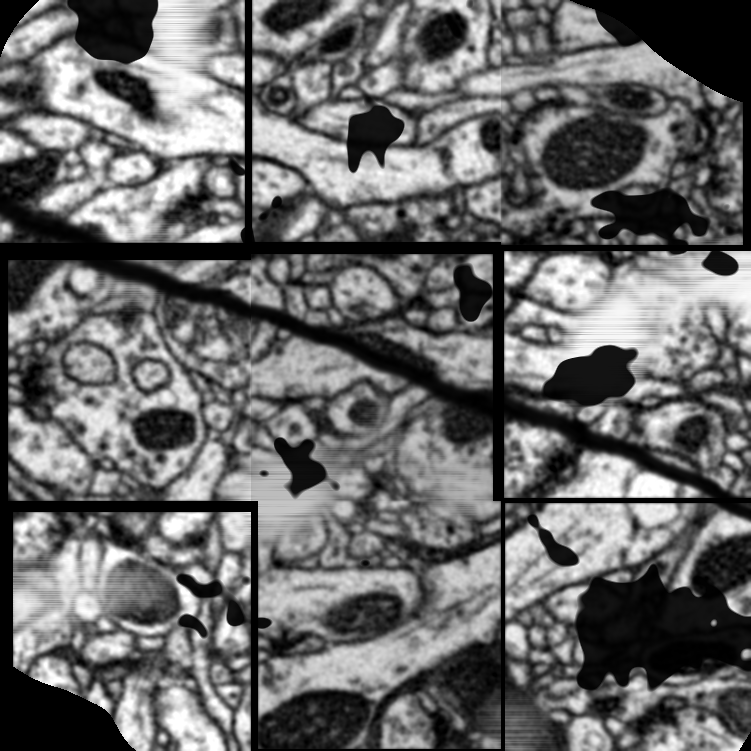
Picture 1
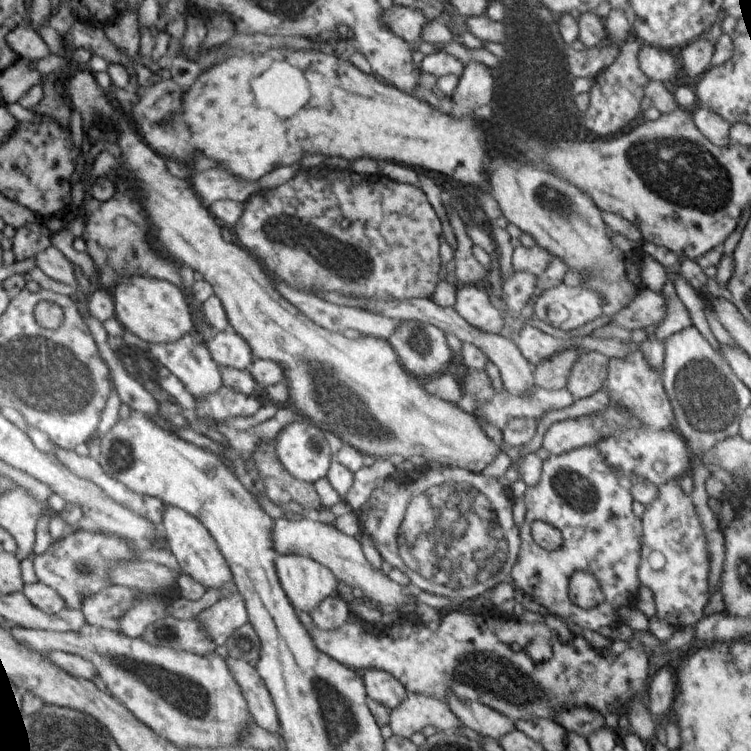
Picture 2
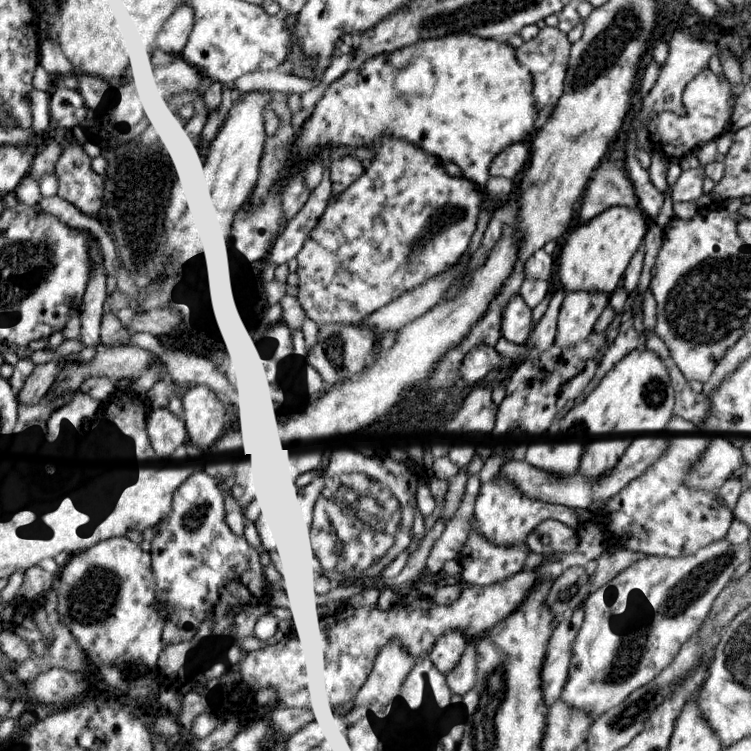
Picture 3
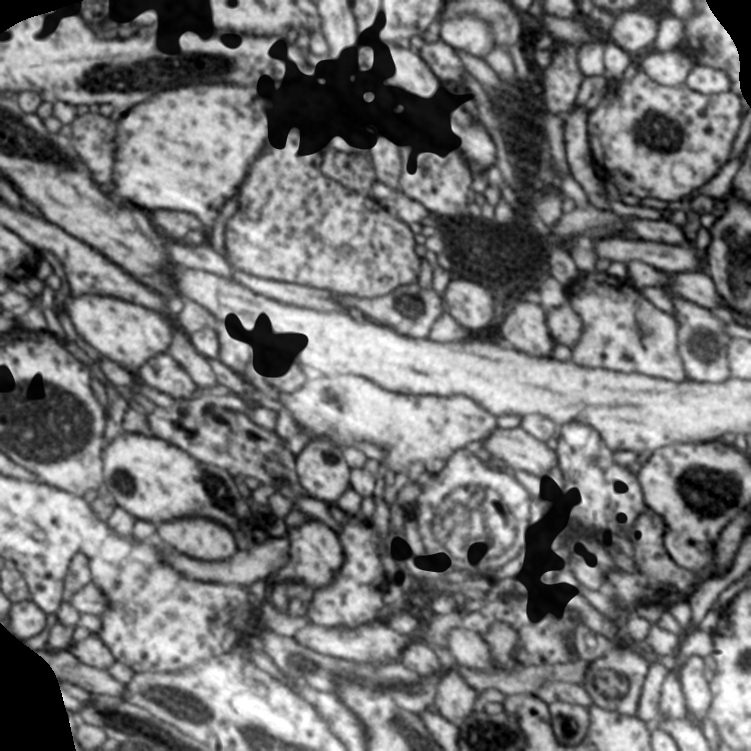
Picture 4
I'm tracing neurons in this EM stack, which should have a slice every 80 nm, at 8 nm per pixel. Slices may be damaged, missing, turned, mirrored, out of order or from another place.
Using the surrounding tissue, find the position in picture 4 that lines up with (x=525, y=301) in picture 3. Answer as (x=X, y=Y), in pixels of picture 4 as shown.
(x=216, y=345)

